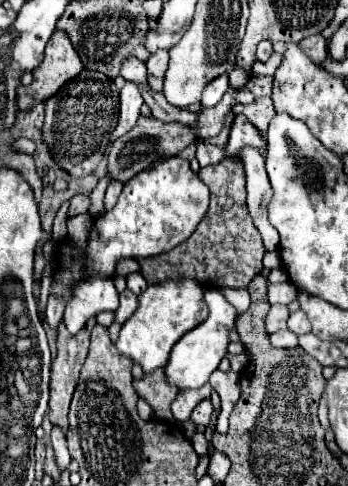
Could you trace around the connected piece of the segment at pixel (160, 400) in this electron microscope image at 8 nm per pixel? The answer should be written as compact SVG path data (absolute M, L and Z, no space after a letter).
M163 370L153 372L151 376L143 376L141 380L135 380L135 390L141 398L149 402L149 406L155 412L155 418L167 420L167 422L173 420L169 406L177 396L177 386L169 384L167 374Z

